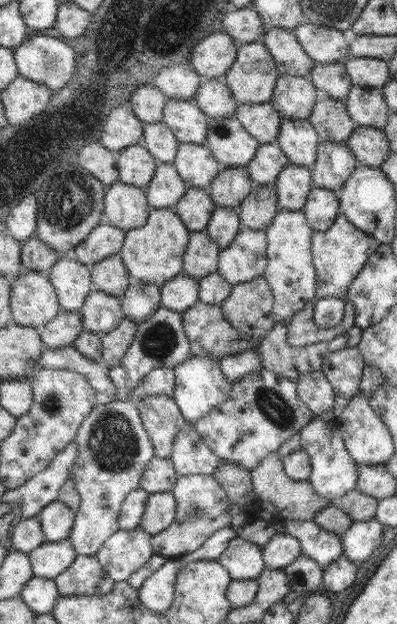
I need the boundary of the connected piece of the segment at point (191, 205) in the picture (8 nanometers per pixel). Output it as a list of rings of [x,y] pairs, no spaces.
[[[189,186],[187,194],[174,206],[174,211],[193,231],[205,231],[217,204],[204,189]]]

